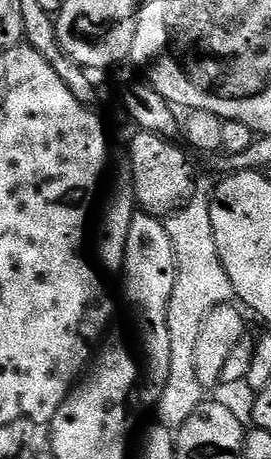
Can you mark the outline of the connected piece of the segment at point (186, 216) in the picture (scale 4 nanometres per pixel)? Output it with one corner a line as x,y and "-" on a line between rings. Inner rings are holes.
196,191
192,200
177,214
166,217
169,242
173,242
175,255
175,285
167,311
169,322
169,374
165,386
155,405
154,415
159,415
158,423
164,428
178,430
185,426
193,415
193,410
203,403
205,390
197,382
197,369
193,366
193,353
197,350
197,338
201,326
213,310
222,304
230,304
236,299
233,282
225,274
221,254
217,254
217,238
213,238
213,218
211,217
210,191

